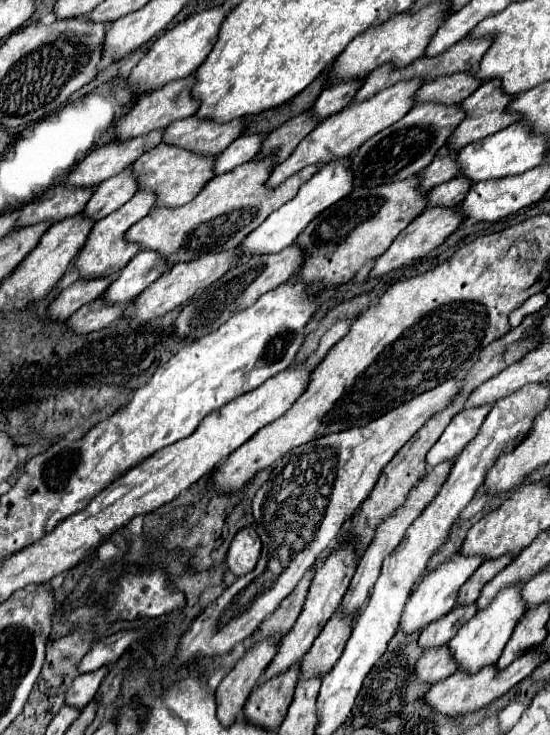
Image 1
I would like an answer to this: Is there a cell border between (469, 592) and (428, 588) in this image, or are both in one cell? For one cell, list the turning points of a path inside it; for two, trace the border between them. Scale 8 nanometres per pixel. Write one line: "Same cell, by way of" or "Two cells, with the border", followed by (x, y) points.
Two cells, with the border (456, 606), (461, 587), (486, 559)

